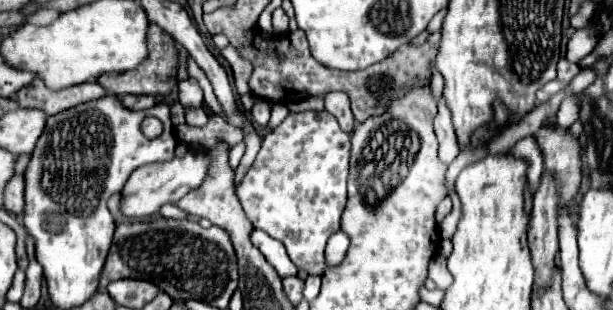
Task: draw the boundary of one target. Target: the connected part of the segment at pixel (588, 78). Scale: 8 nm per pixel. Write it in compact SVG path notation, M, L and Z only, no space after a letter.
M582 70L582 72L574 78L574 82L570 84L570 90L572 90L572 92L586 90L590 84L594 84L594 78L596 78L596 74L594 74L592 70Z

